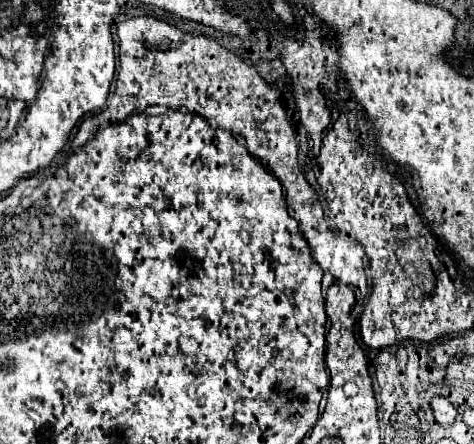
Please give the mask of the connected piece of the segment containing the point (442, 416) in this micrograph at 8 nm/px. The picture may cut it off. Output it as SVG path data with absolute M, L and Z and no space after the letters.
M433 396L431 402L431 412L433 412L433 418L439 426L443 428L449 428L455 424L455 418L457 418L457 408L445 398L445 396Z

